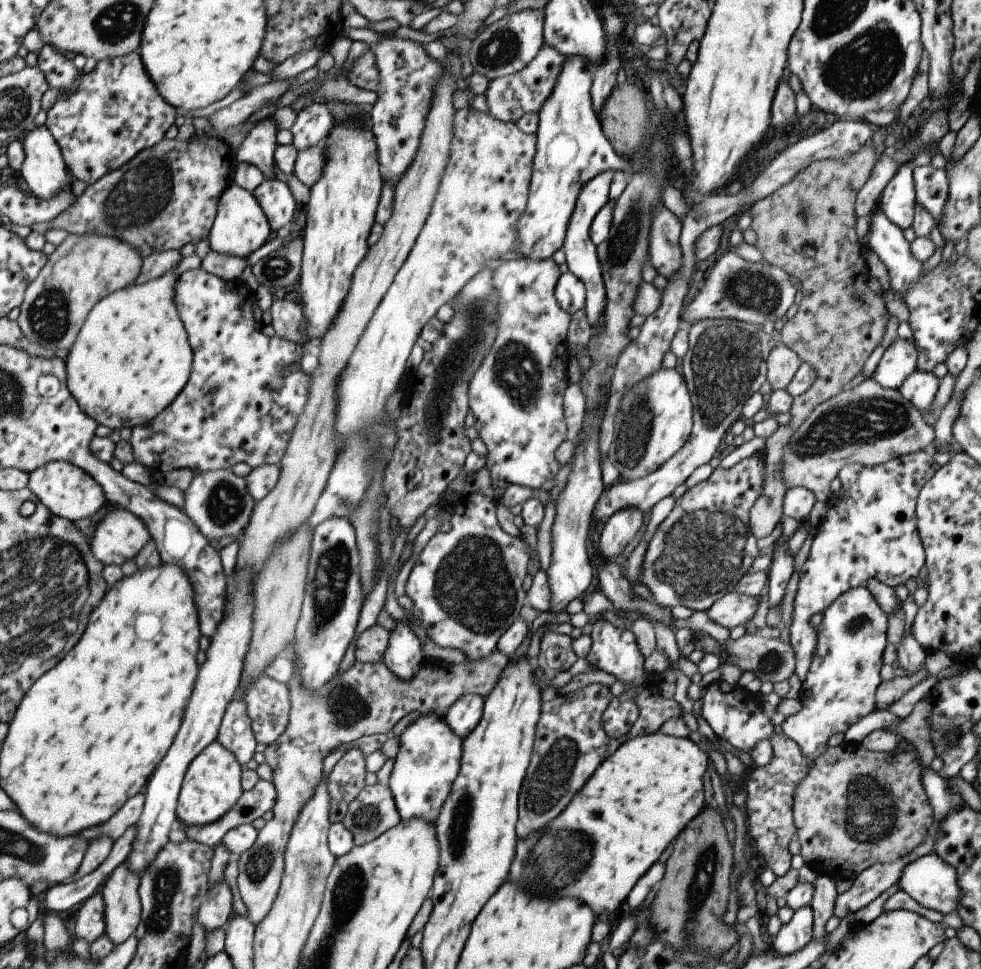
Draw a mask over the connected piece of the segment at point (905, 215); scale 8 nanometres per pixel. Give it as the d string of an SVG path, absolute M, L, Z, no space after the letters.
M899 164L895 174L883 187L876 207L902 231L912 223L916 207L912 165Z

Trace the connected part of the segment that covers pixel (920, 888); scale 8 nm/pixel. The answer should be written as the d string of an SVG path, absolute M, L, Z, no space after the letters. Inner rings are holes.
M933 853L907 863L896 884L915 902L940 912L942 916L956 912L959 885L955 871Z

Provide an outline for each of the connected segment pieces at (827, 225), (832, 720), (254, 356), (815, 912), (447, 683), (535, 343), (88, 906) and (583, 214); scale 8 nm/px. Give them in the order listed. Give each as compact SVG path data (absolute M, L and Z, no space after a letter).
M864 146L859 148L859 150L855 151L847 158L838 159L823 159L822 161L815 161L811 163L803 172L797 173L795 178L792 178L787 184L781 185L775 192L769 194L765 198L761 200L755 201L749 208L750 211L750 227L753 232L756 234L756 243L755 248L759 250L762 258L766 263L770 265L776 266L784 270L788 276L793 276L797 278L797 281L801 284L802 288L802 299L797 306L796 311L793 311L788 314L787 321L782 325L781 330L779 331L779 344L786 346L790 351L793 351L801 360L801 362L809 363L813 370L815 371L816 377L813 381L813 384L802 394L796 396L791 403L790 409L788 410L790 420L784 426L778 426L776 430L771 433L764 447L762 448L763 452L763 460L764 460L764 487L763 490L760 491L760 495L756 498L756 501L753 503L753 507L749 509L749 530L752 538L758 539L766 537L768 534L771 534L771 530L775 528L775 524L779 522L779 518L781 518L782 513L782 498L786 488L782 483L782 478L780 475L781 470L781 453L783 452L783 447L785 443L789 440L791 433L805 420L805 417L817 406L821 404L823 401L827 399L833 398L839 391L842 391L846 388L848 382L859 372L862 372L863 365L867 360L867 357L871 354L871 351L876 348L877 343L882 339L884 326L886 325L887 319L890 317L887 315L886 306L883 302L883 298L881 295L875 295L872 291L869 290L867 285L865 285L867 278L867 269L866 262L863 258L862 250L861 250L861 242L857 238L857 234L855 233L855 219L856 214L854 213L854 200L857 194L857 191L865 184L873 165L875 164L875 155L873 148Z
M853 587L842 592L822 612L821 622L815 628L816 647L809 663L806 677L801 681L799 701L801 709L787 716L780 724L782 733L790 738L801 754L809 758L817 758L825 749L828 738L835 733L844 733L854 722L869 714L874 705L874 694L880 685L880 668L882 652L886 640L888 616L880 609L872 594L864 587Z
M201 267L182 272L174 282L173 302L185 329L187 342L192 352L192 367L185 386L172 400L172 403L161 410L147 424L132 428L128 443L133 453L133 461L141 464L147 470L157 470L157 472L169 472L169 470L175 470L175 468L187 468L187 470L195 473L204 473L217 469L229 469L237 462L245 462L251 468L259 465L278 465L282 454L285 452L287 441L295 426L298 414L308 399L310 375L303 373L300 368L292 373L284 372L286 366L289 366L291 363L299 363L299 359L304 352L303 346L286 341L275 334L271 338L267 338L265 334L261 333L262 322L253 320L253 309L256 308L254 291L247 287L240 279L224 281L205 272Z
M819 875L812 882L814 891L808 904L812 908L812 938L821 939L825 934L823 927L827 919L833 915L834 902L837 898L835 880L825 875Z
M293 636L293 639L288 642L282 653L292 663L292 673L289 682L286 684L288 697L290 698L288 722L276 740L266 745L262 751L264 763L271 769L271 782L276 792L273 806L270 808L272 817L270 820L265 821L263 827L257 831L253 844L236 856L238 860L237 892L239 892L239 896L245 905L246 918L253 926L268 913L269 907L275 898L282 875L284 848L286 847L289 831L297 818L298 812L303 808L306 801L311 798L314 788L322 780L322 762L325 756L334 748L337 748L339 744L357 740L363 735L377 733L390 735L393 725L409 712L419 712L419 714L435 713L440 717L441 715L444 717L449 706L461 695L471 693L484 697L493 688L499 673L509 662L509 657L497 650L477 660L465 657L464 661L458 664L444 664L443 662L432 664L427 662L423 663L409 680L404 681L397 678L383 664L382 660L374 663L353 661L345 671L335 673L327 682L324 682L324 685L310 691L302 687L302 680L296 665L296 656L293 655L294 644Z
M521 257L516 260L510 260L501 264L496 270L493 270L492 285L497 291L498 305L496 312L498 319L496 322L496 337L490 346L489 352L482 358L479 368L474 371L468 384L468 408L475 417L473 428L477 432L477 436L483 441L486 448L484 467L489 471L491 486L495 488L507 488L509 485L521 485L535 490L539 488L543 482L553 479L561 468L555 460L554 452L557 446L565 440L565 421L563 420L563 408L561 400L565 388L568 386L565 378L565 366L571 356L569 346L566 342L566 332L570 314L567 314L558 304L554 297L554 286L559 278L559 267L552 261L551 257L543 260L533 260L527 257Z
M95 891L85 899L73 918L73 939L83 938L88 944L104 933L102 894Z
M607 169L593 178L590 178L577 192L573 210L567 220L567 226L562 240L562 247L564 252L564 262L568 266L568 271L573 273L575 278L578 278L585 289L584 307L586 319L590 322L591 329L598 325L598 320L601 318L601 313L605 304L605 289L602 283L602 276L600 271L600 264L597 258L596 246L589 238L589 225L597 211L610 199L607 197L609 182L611 182L611 175L613 169Z

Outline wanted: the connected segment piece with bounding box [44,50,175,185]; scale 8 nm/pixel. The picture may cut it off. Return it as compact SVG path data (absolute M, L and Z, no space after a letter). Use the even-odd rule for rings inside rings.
M135 50L120 57L96 61L93 70L85 73L67 93L59 94L55 103L46 110L44 127L57 143L63 162L72 176L88 185L104 174L117 170L138 152L163 139L174 118L175 109L159 96Z

